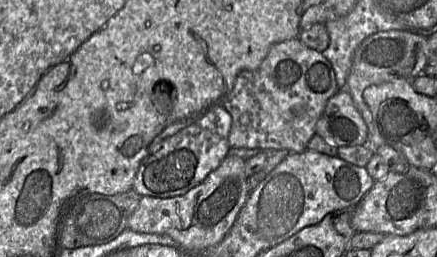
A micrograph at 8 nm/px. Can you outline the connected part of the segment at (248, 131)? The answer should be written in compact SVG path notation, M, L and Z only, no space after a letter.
M299 38L275 43L260 65L240 74L223 101L231 116L228 142L230 148L262 150L288 150L300 153L307 149L309 140L316 134L316 124L329 98L339 91L332 64L323 54L301 42Z

